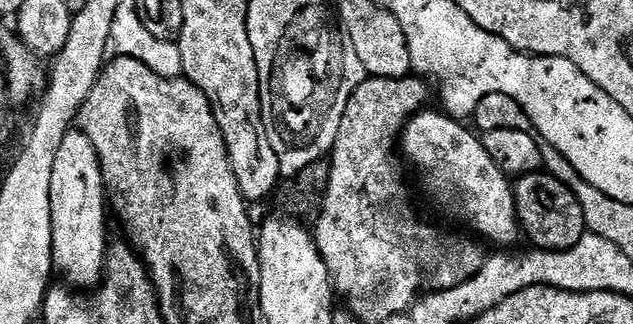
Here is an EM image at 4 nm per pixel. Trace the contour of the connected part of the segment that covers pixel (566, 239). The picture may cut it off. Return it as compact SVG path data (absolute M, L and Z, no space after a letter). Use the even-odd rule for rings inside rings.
M538 172L516 179L517 220L520 229L538 250L570 250L587 232L583 208L579 200L554 174Z

